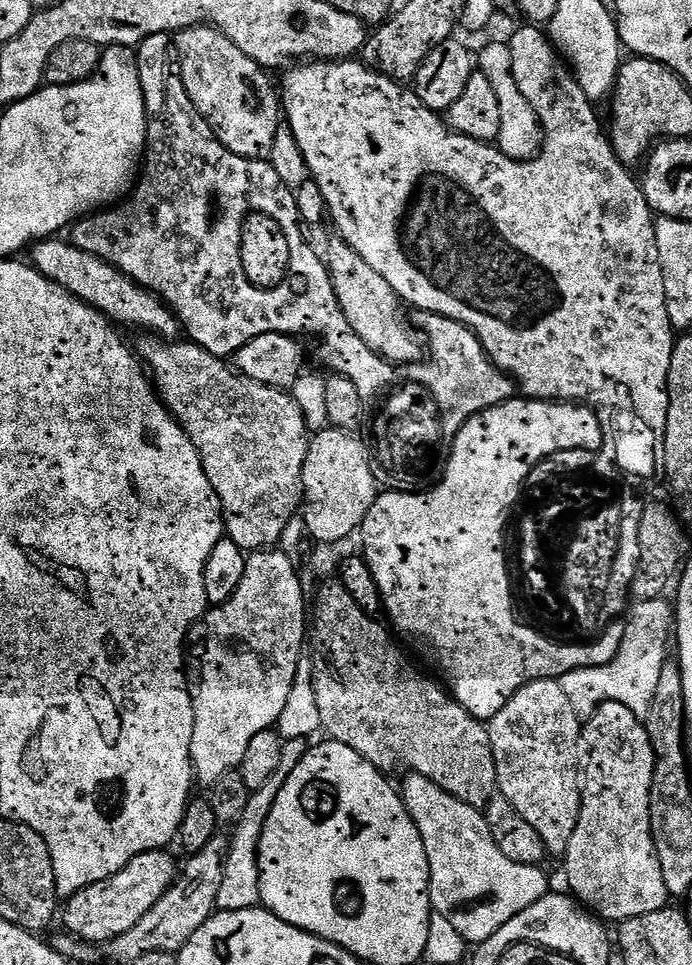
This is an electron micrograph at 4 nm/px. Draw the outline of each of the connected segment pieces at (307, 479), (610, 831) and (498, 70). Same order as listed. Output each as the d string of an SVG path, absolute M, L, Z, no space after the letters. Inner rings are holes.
M331 426L315 433L309 439L306 462L302 466L300 475L302 489L302 515L309 527L309 537L324 546L336 546L347 536L357 535L358 529L363 525L364 519L372 508L372 503L378 495L378 485L368 457L368 446L363 439L359 440L356 434L342 428Z
M606 701L583 725L583 739L592 750L586 756L584 769L584 799L574 838L565 850L562 863L568 875L571 895L604 922L623 922L642 914L662 910L670 900L666 882L662 878L662 862L658 862L656 843L650 826L650 790L654 778L654 750L645 721L635 716L622 702Z
M507 43L490 44L482 49L478 54L478 70L486 74L490 81L490 86L494 86L494 95L498 98L500 107L502 126L498 126L498 138L495 143L500 152L506 154L512 160L531 160L537 155L542 143L542 129L540 127L540 113L537 105L528 101L526 93L520 89L520 84L516 81L518 66L514 58L510 58L510 50Z

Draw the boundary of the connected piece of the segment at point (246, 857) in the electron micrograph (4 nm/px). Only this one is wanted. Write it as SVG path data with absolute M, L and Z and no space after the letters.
M298 738L297 740L284 741L282 750L282 762L278 770L274 770L274 778L262 786L262 790L251 793L246 802L246 814L240 819L239 824L235 825L234 832L230 838L228 858L224 863L224 873L222 874L222 908L223 911L233 912L234 910L246 910L254 908L260 904L260 871L258 870L258 846L262 838L262 830L266 818L270 818L270 810L294 766L302 762L302 758L310 747L309 738Z

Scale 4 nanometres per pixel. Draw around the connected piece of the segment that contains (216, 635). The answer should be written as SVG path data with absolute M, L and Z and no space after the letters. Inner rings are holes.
M261 550L251 553L246 562L246 574L242 574L242 583L238 590L224 604L215 605L205 615L202 624L208 627L208 641L204 644L204 665L200 668L200 685L195 685L192 705L194 706L194 738L190 742L192 755L192 770L197 781L205 786L217 784L226 774L239 769L242 758L246 758L246 750L250 741L257 734L269 731L273 726L279 725L282 709L286 707L286 698L290 698L290 686L294 686L294 678L298 670L301 652L306 648L306 604L304 608L304 584L300 581L298 565L290 560L281 550Z

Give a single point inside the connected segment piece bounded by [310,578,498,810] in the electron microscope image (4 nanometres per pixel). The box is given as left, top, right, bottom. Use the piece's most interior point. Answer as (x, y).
(371, 698)

